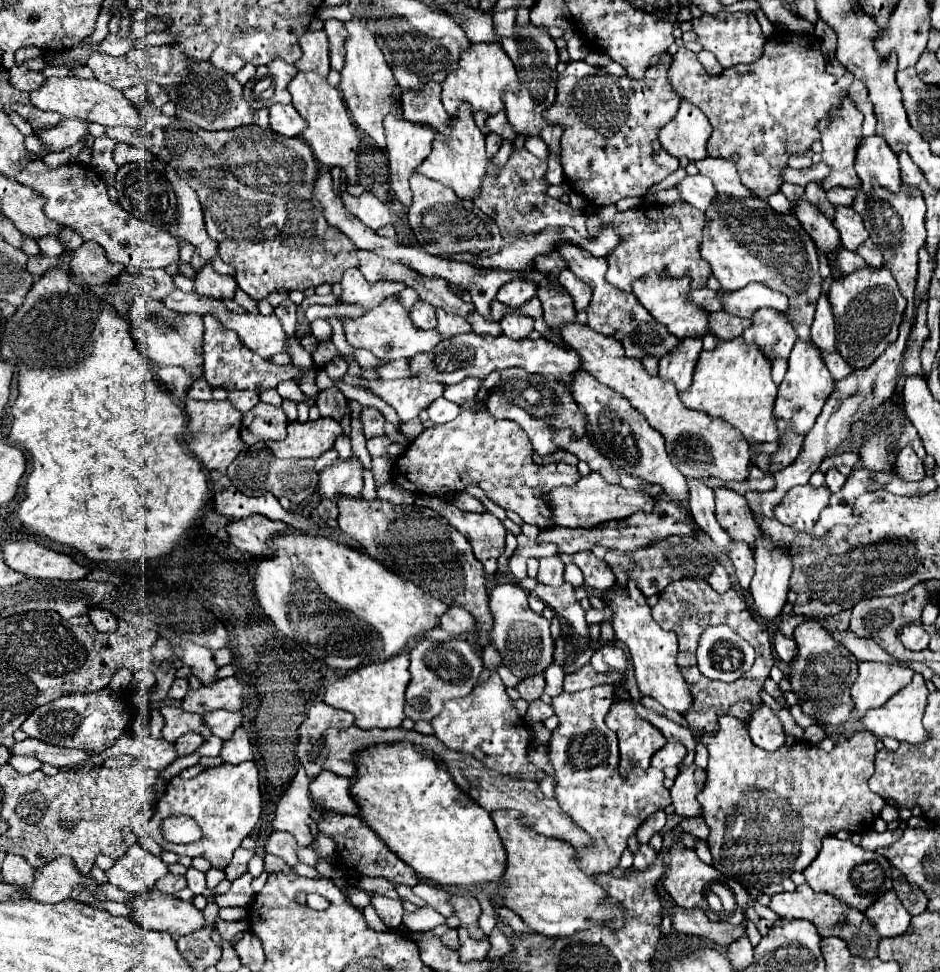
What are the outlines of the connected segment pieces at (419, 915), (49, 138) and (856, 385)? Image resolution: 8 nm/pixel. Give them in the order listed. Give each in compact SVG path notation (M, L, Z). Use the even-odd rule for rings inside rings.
M422 907L416 913L404 913L404 925L412 927L418 933L426 933L436 925L442 925L446 921L446 917L442 917L438 911L430 909L430 907Z
M68 119L60 121L58 125L40 131L40 139L46 145L46 151L60 151L66 149L78 141L86 141L90 137L86 119Z
M904 319L900 323L898 339L894 343L890 343L890 347L870 367L864 367L860 371L854 371L850 377L840 379L836 383L836 389L830 395L830 399L826 401L822 413L818 415L816 425L808 431L806 439L804 439L802 455L798 455L798 459L792 465L788 465L786 469L772 473L774 475L774 481L776 481L774 489L770 489L770 491L748 491L746 493L746 501L748 501L748 507L752 511L764 513L764 515L774 515L774 507L782 501L782 497L786 495L786 491L792 489L792 487L796 487L796 485L806 485L808 479L810 479L810 475L820 467L822 459L830 451L834 451L846 439L846 435L850 431L850 423L865 419L882 405L884 399L888 399L888 397L892 397L896 393L898 371L900 371L900 363L902 363L904 353L906 353L906 347L908 347L908 335L912 331L912 325L914 325L912 321Z

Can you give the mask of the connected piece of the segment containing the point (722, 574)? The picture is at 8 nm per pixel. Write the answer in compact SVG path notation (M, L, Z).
M718 563L714 565L710 577L706 579L706 583L714 589L714 591L728 591L732 587L732 581L730 581L730 575L726 573L724 567L720 567Z

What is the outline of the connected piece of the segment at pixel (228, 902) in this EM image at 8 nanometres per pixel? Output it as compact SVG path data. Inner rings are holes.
M250 873L238 877L236 881L232 881L232 887L228 893L216 897L216 903L220 907L244 907L244 909L248 909L250 903L254 901L254 895L256 895L252 891L252 879L254 877Z

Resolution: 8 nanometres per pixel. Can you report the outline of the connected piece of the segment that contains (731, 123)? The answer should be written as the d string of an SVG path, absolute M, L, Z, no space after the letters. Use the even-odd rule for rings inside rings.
M776 35L766 41L760 59L750 65L728 67L720 75L710 75L696 53L686 47L678 49L670 67L670 83L674 83L674 89L682 99L694 103L712 125L708 155L734 161L742 183L758 197L766 197L762 195L762 187L780 187L782 177L778 175L778 167L786 167L790 155L802 155L802 151L808 151L808 147L818 141L816 123L826 119L842 103L844 95L840 91L848 91L852 79L852 73L834 77L826 71L826 57L814 35Z

